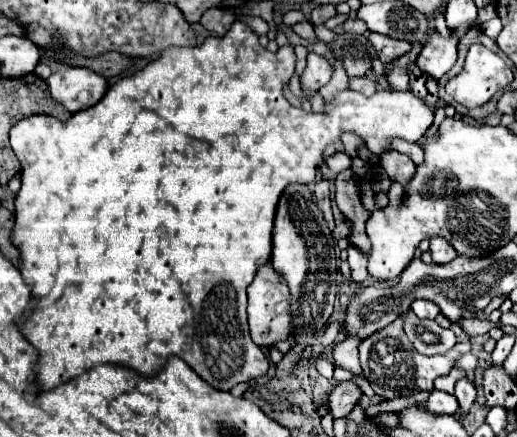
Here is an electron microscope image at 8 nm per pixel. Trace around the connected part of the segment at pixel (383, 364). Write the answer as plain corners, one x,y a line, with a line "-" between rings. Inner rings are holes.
401,319
363,339
359,345
359,359
365,379
371,383
373,391
383,399
403,397
405,391
431,391
433,381
437,377
447,375
453,367
453,357
423,357
421,353
417,353
403,331

